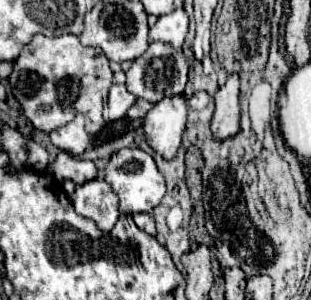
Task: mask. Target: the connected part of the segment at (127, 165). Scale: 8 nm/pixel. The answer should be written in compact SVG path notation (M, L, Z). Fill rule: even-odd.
M137 147L135 149L121 149L109 159L109 163L105 167L105 181L119 195L121 213L129 213L129 215L153 211L165 195L165 179L157 171L153 157Z

